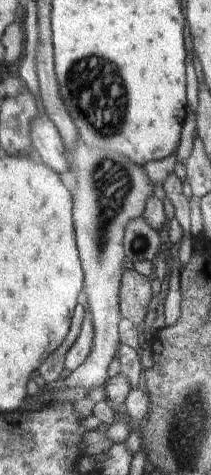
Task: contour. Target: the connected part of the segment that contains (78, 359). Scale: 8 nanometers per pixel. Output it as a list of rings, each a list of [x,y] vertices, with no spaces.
[[[84,292],[79,296],[79,303],[84,307],[81,331],[65,356],[65,368],[71,371],[75,371],[88,358],[95,337],[92,315]]]

